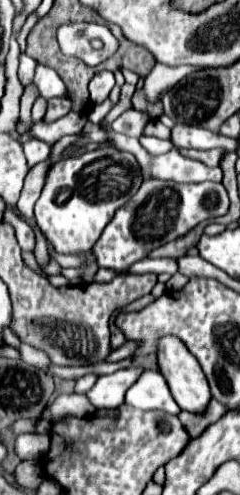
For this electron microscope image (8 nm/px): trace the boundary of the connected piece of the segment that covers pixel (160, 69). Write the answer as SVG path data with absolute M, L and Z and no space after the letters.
M157 64L151 74L145 78L144 92L147 95L149 102L159 102L161 94L167 92L171 86L175 86L181 78L203 70L203 68L193 68L193 66L181 66L181 68L169 68L165 64Z

